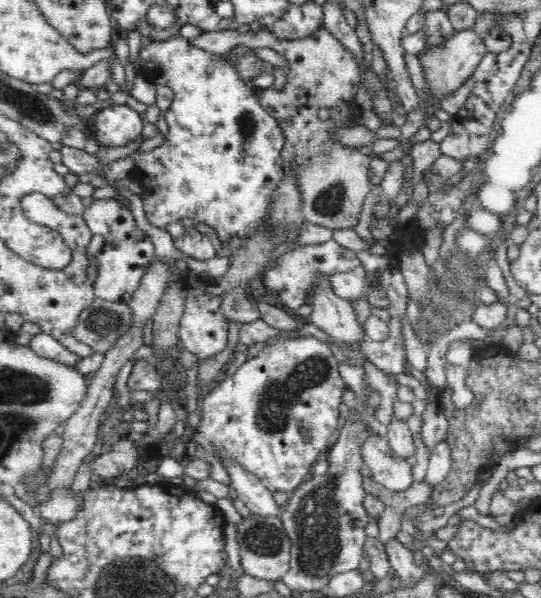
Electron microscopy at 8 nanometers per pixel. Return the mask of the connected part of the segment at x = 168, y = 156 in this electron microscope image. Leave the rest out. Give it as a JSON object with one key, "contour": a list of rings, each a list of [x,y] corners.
{"contour":[[[181,35],[167,41],[152,40],[149,45],[141,47],[138,54],[138,61],[141,73],[144,77],[150,78],[154,84],[167,85],[174,93],[172,104],[162,119],[162,125],[168,133],[166,136],[166,143],[146,153],[135,151],[131,154],[135,162],[135,167],[129,176],[133,178],[133,180],[141,183],[141,199],[143,201],[146,218],[150,224],[165,230],[165,227],[174,221],[180,221],[184,218],[196,219],[212,227],[223,243],[228,243],[233,237],[239,237],[239,239],[242,240],[247,239],[255,229],[259,229],[261,223],[267,221],[267,217],[271,217],[271,212],[269,212],[269,207],[271,207],[271,195],[273,195],[273,191],[277,189],[277,185],[281,183],[281,179],[283,179],[283,175],[285,175],[285,172],[283,172],[283,160],[281,159],[285,135],[278,121],[270,113],[267,113],[267,110],[260,104],[260,101],[257,100],[257,96],[254,94],[255,89],[248,86],[239,77],[238,71],[228,63],[228,59],[224,59],[224,56],[221,55],[207,53],[205,50],[195,47],[187,38]]]}

